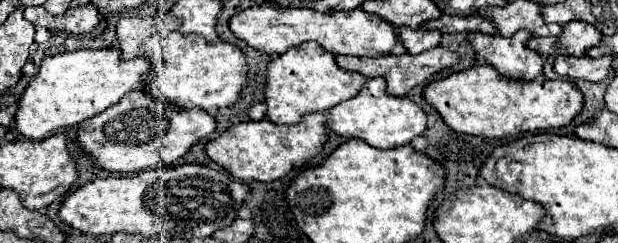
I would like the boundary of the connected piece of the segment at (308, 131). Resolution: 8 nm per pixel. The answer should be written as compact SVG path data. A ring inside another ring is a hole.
M310 113L304 115L298 125L276 125L270 119L232 125L218 139L206 143L206 153L212 161L228 169L236 179L274 181L286 177L292 169L302 167L314 155L318 155L324 149L326 139L328 139L326 115Z

